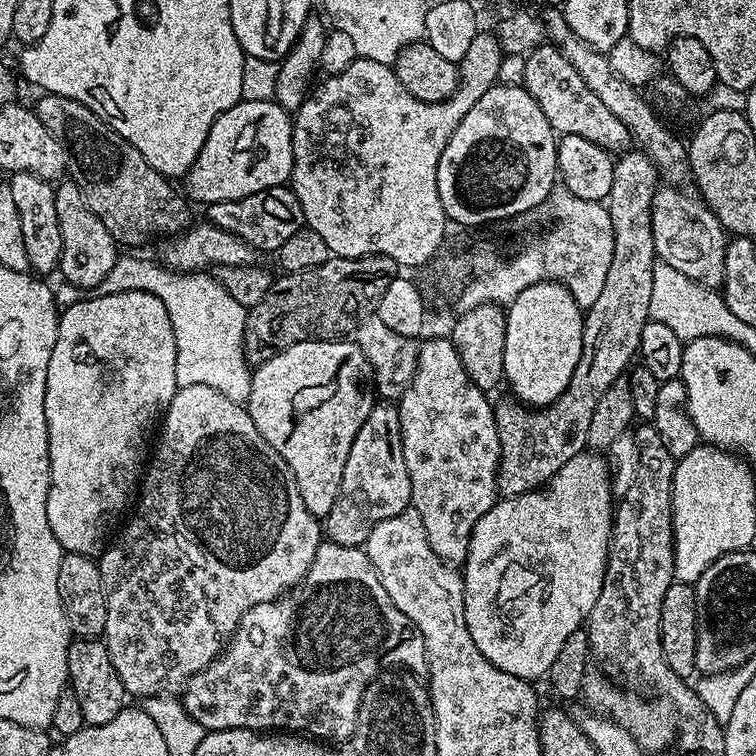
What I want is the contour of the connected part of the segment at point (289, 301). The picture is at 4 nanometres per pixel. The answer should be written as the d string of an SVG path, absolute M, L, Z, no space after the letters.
M333 256L322 262L322 266L314 266L314 270L277 275L270 290L266 290L266 298L262 298L258 306L248 309L244 357L249 365L255 366L298 342L351 337L361 320L375 313L378 302L382 302L382 294L386 294L390 282L394 282L401 272L394 258Z

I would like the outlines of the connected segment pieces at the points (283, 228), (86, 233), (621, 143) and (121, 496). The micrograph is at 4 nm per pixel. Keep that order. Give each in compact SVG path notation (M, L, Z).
M288 186L271 188L230 202L209 204L206 212L208 212L207 223L226 230L226 234L234 234L242 238L242 242L246 242L260 254L275 253L282 246L282 242L286 242L286 238L298 234L298 230L305 227L302 206Z
M68 178L54 194L54 210L58 210L58 226L62 230L62 254L60 255L59 275L64 275L76 288L91 290L106 278L110 266L114 266L118 255L116 239L102 226L102 222L86 206L82 190L75 180Z
M545 42L528 53L524 61L526 74L522 87L542 108L542 114L546 114L546 122L550 122L553 132L560 136L578 134L582 138L590 138L590 142L613 154L623 153L629 147L628 128L614 114L610 114L610 109L600 101L598 94L594 94L594 90L590 90L590 86L582 82L582 74L578 74L578 70L570 66L559 48Z
M119 292L87 299L59 313L54 354L50 354L50 366L46 366L44 405L50 442L46 519L65 553L96 558L109 543L112 527L121 523L141 487L150 441L178 385L174 326L166 306L162 306L162 298L154 298L149 292Z

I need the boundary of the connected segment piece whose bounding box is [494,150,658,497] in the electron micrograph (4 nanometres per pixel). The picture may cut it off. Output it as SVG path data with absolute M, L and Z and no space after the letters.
M625 151L616 160L614 186L610 186L606 201L610 226L614 226L614 258L610 258L610 270L606 274L606 286L602 286L602 294L598 294L594 306L586 309L582 358L574 370L574 378L570 378L570 386L566 386L564 393L553 404L547 404L544 408L531 408L512 398L508 398L505 404L495 405L496 436L500 439L500 469L496 471L496 486L501 497L526 494L541 488L550 477L558 474L558 470L562 470L562 466L566 466L566 462L570 462L570 458L588 448L590 417L594 415L594 406L598 406L598 398L602 398L602 394L606 394L611 384L623 377L629 365L637 359L642 326L646 326L650 319L652 271L658 262L652 230L652 198L658 187L658 173L647 151L632 151Z

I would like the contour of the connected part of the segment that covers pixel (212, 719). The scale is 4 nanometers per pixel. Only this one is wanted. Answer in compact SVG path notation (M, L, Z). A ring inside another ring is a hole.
M322 542L314 554L314 562L310 562L310 570L300 579L299 584L287 594L270 602L262 602L250 609L240 620L240 625L236 627L236 632L231 640L225 644L224 651L216 657L214 662L210 662L210 666L206 666L201 672L190 677L182 689L184 709L188 711L190 718L194 718L194 722L202 722L202 726L208 732L221 732L235 728L287 730L292 734L307 734L320 742L329 742L328 740L343 742L349 740L354 734L362 696L368 683L381 671L380 660L384 663L383 667L388 670L403 666L413 674L423 673L426 668L424 639L421 638L420 631L412 625L412 620L406 618L406 614L402 614L402 610L398 610L398 606L394 606L394 602L390 602L390 594L386 594L386 586L382 586L367 551L363 547L351 548L341 544Z

